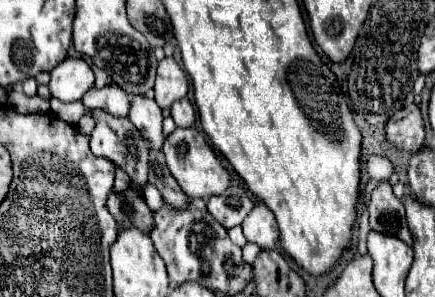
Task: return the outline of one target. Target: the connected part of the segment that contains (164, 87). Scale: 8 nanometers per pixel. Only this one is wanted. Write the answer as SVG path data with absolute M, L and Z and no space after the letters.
M164 58L158 62L154 92L156 92L156 102L160 108L170 108L176 100L188 94L186 72L178 66L174 58Z

